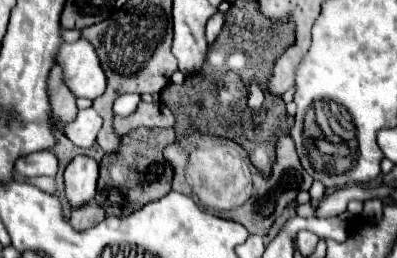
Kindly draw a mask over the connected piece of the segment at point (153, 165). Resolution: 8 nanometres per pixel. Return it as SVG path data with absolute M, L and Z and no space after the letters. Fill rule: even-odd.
M136 128L122 138L122 146L116 154L106 154L100 162L100 178L96 204L100 204L108 216L126 216L142 208L148 202L160 200L170 192L174 178L172 164L164 158L162 150L174 142L174 130L160 128Z

